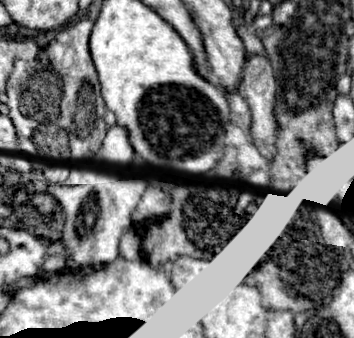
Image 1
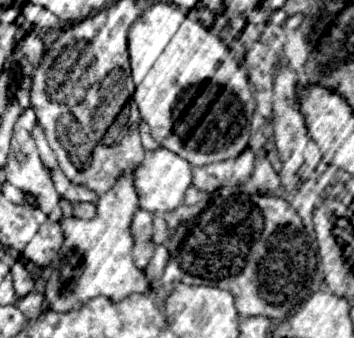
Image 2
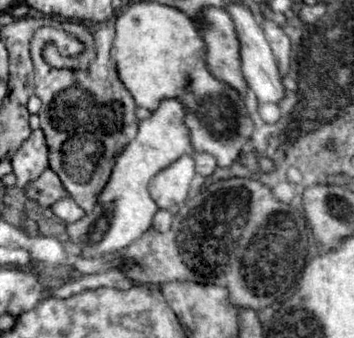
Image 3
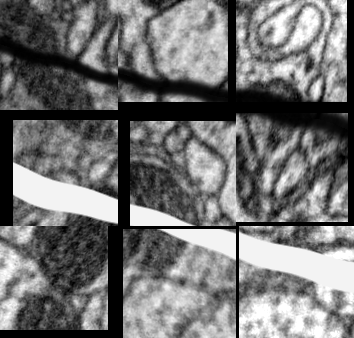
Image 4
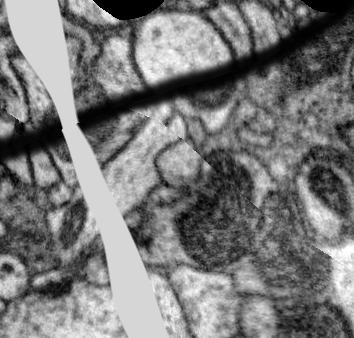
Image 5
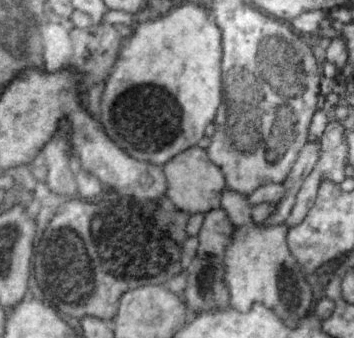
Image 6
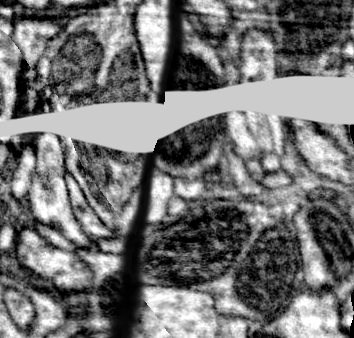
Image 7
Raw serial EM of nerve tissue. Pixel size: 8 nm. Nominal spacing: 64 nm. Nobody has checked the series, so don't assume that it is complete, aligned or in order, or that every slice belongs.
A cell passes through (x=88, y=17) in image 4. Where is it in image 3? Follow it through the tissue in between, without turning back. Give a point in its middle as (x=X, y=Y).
(x=281, y=44)

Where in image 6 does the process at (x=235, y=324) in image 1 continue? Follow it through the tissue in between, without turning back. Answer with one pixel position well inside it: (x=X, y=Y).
(x=148, y=317)

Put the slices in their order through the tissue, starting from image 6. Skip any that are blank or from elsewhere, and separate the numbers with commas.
6, 2, 7, 1, 5, 3, 4

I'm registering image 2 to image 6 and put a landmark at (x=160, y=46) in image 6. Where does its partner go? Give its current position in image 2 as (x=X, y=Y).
(x=193, y=46)

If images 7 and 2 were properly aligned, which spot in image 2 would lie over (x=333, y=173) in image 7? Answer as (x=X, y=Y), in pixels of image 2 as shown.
(x=349, y=165)

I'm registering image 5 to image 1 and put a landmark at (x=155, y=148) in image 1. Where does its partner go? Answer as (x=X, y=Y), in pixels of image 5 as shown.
(x=186, y=102)

